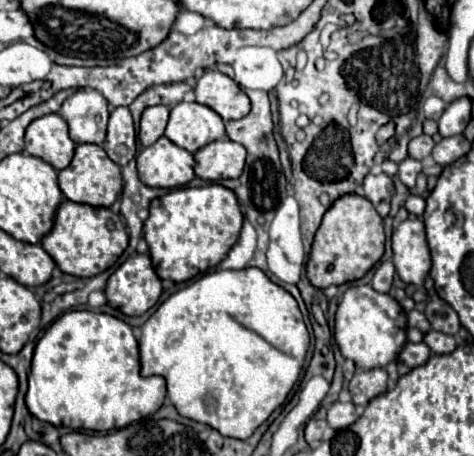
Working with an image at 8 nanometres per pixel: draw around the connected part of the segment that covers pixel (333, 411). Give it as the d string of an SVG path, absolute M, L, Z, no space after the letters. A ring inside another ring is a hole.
M334 402L330 408L328 408L328 424L334 428L334 430L344 430L348 428L350 424L354 424L358 420L358 408L348 402L348 404L342 404L342 402Z

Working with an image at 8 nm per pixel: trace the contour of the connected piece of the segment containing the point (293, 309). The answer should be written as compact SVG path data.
M217 266L190 286L172 294L146 320L140 336L140 364L142 376L160 374L168 378L168 398L182 416L208 424L222 436L244 440L252 436L252 432L287 399L294 382L303 372L308 344L310 336L298 304L284 288L276 286L256 267L226 270Z

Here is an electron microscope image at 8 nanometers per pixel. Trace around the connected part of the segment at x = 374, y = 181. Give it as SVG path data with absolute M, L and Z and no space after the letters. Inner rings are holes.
M368 174L368 176L364 178L364 184L362 184L362 186L364 186L366 198L368 198L372 204L380 204L382 200L390 202L390 198L396 194L394 184L392 184L390 176L386 176L386 174L378 174L378 176Z

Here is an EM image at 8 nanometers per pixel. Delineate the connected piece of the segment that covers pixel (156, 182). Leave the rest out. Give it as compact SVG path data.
M166 136L144 148L138 158L138 174L150 188L180 188L194 178L194 156L172 144Z

